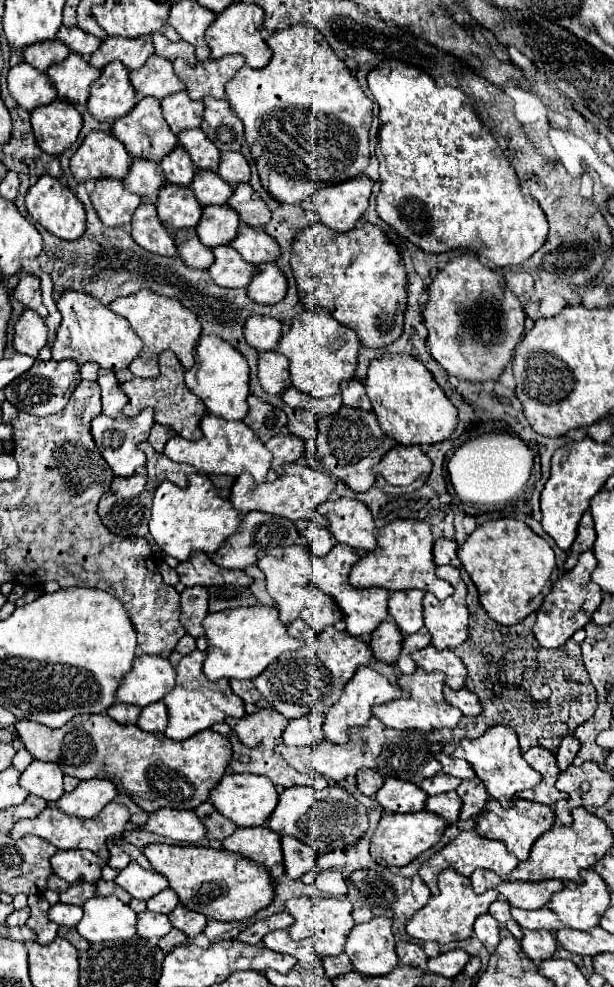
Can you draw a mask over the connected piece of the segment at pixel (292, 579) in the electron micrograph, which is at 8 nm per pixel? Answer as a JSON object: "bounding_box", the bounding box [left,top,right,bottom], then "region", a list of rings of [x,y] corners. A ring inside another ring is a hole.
{"bounding_box":[258,544,342,634],"region":[[[296,544],[294,546],[288,546],[284,550],[284,556],[282,558],[272,558],[272,556],[264,556],[258,560],[258,568],[266,574],[266,584],[268,584],[268,594],[272,596],[272,600],[276,602],[278,600],[278,612],[280,612],[280,620],[284,624],[290,624],[294,622],[296,618],[302,618],[304,622],[308,622],[312,626],[312,630],[318,634],[324,626],[328,624],[334,624],[338,620],[342,620],[342,612],[340,608],[336,606],[336,602],[320,592],[308,578],[308,574],[304,572],[304,568],[300,568],[296,564],[298,560],[298,554],[294,552],[292,554],[292,548],[298,548]]]}

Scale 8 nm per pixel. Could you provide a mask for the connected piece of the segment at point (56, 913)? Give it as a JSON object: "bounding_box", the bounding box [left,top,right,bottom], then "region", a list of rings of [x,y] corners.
{"bounding_box":[48,902,82,926],"region":[[[58,902],[58,904],[54,904],[54,906],[50,906],[50,910],[48,910],[48,918],[52,920],[52,922],[56,922],[58,926],[76,926],[78,922],[80,922],[80,918],[82,918],[82,908],[80,906],[72,906],[72,904],[62,904],[62,902]]]}

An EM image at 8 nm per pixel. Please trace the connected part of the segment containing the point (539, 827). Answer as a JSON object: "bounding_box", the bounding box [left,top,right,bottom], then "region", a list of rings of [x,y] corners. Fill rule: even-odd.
{"bounding_box":[476,798,554,860],"region":[[[490,798],[482,812],[476,816],[476,832],[484,838],[494,838],[506,844],[508,852],[512,852],[518,860],[526,860],[532,844],[536,842],[538,834],[542,834],[546,828],[550,830],[554,824],[554,812],[550,806],[538,804],[538,802],[528,802],[528,800],[518,800],[518,806],[514,808],[502,808],[498,800]]]}

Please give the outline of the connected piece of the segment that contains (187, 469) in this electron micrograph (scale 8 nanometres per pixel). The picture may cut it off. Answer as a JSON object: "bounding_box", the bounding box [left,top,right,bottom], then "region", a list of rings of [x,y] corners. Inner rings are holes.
{"bounding_box":[140,442,194,492],"region":[[[140,442],[140,450],[148,458],[148,462],[146,462],[146,470],[148,470],[146,488],[150,492],[154,492],[158,488],[158,484],[164,482],[164,480],[170,480],[170,482],[174,482],[180,488],[184,488],[188,484],[186,478],[188,478],[188,474],[194,472],[192,466],[186,466],[186,464],[178,464],[178,462],[168,460],[164,454],[156,452],[148,442]]]}

